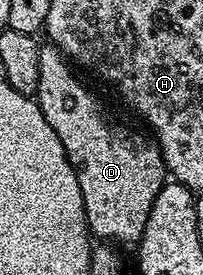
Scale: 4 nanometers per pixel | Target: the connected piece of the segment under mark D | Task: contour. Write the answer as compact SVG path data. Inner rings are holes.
M41 47L40 77L34 99L40 105L46 122L50 122L54 134L58 134L58 142L62 142L62 150L66 150L66 158L78 178L78 186L82 186L82 202L86 210L89 233L100 242L111 242L116 246L135 245L146 230L150 206L154 206L158 190L162 190L162 186L166 183L166 169L160 147L156 145L155 139L143 140L138 133L111 124L104 117L99 102L88 93L87 86L75 74L77 75L73 65L59 48Z

